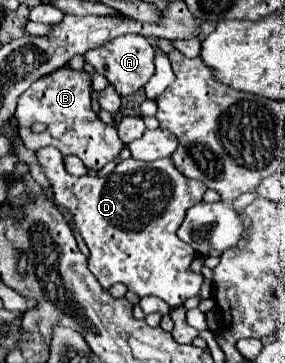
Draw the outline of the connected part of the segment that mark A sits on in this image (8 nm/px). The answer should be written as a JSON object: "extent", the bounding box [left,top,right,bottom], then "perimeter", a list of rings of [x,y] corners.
{"extent":[84,35,156,97],"perimeter":[[[122,35],[98,49],[92,49],[84,57],[86,57],[86,63],[90,63],[98,73],[102,73],[112,83],[116,93],[124,97],[124,95],[136,93],[140,87],[148,83],[148,79],[154,73],[154,55],[156,55],[156,49],[150,45],[150,41],[144,35]]]}

